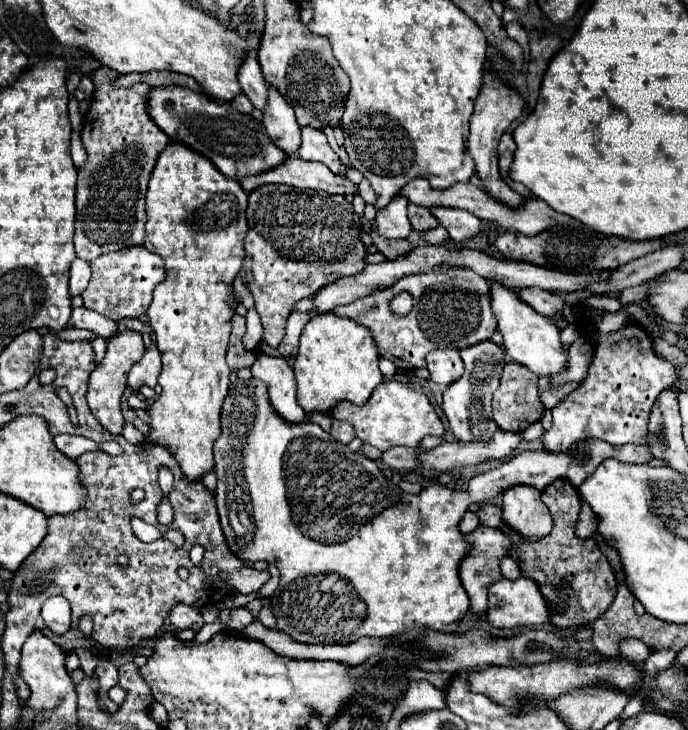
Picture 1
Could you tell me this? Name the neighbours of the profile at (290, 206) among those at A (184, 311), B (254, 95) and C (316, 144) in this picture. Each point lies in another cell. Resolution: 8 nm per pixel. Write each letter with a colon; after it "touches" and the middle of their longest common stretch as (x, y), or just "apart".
A: touches (246, 233)
B: apart
C: apart

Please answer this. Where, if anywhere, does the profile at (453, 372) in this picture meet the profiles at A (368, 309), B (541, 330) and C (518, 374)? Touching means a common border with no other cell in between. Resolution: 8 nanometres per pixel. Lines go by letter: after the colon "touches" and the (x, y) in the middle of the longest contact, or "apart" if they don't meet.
A: touches (438, 349)
B: apart
C: apart

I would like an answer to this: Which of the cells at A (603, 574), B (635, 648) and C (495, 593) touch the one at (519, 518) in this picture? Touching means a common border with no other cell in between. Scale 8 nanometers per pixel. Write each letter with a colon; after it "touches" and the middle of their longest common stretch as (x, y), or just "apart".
A: touches (550, 516)
B: apart
C: apart

